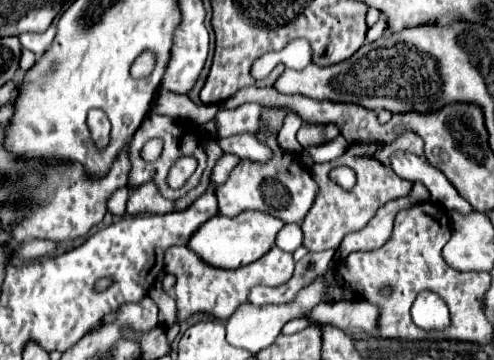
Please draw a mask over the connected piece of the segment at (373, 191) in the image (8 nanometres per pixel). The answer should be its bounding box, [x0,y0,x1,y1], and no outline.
[301,132,427,252]

